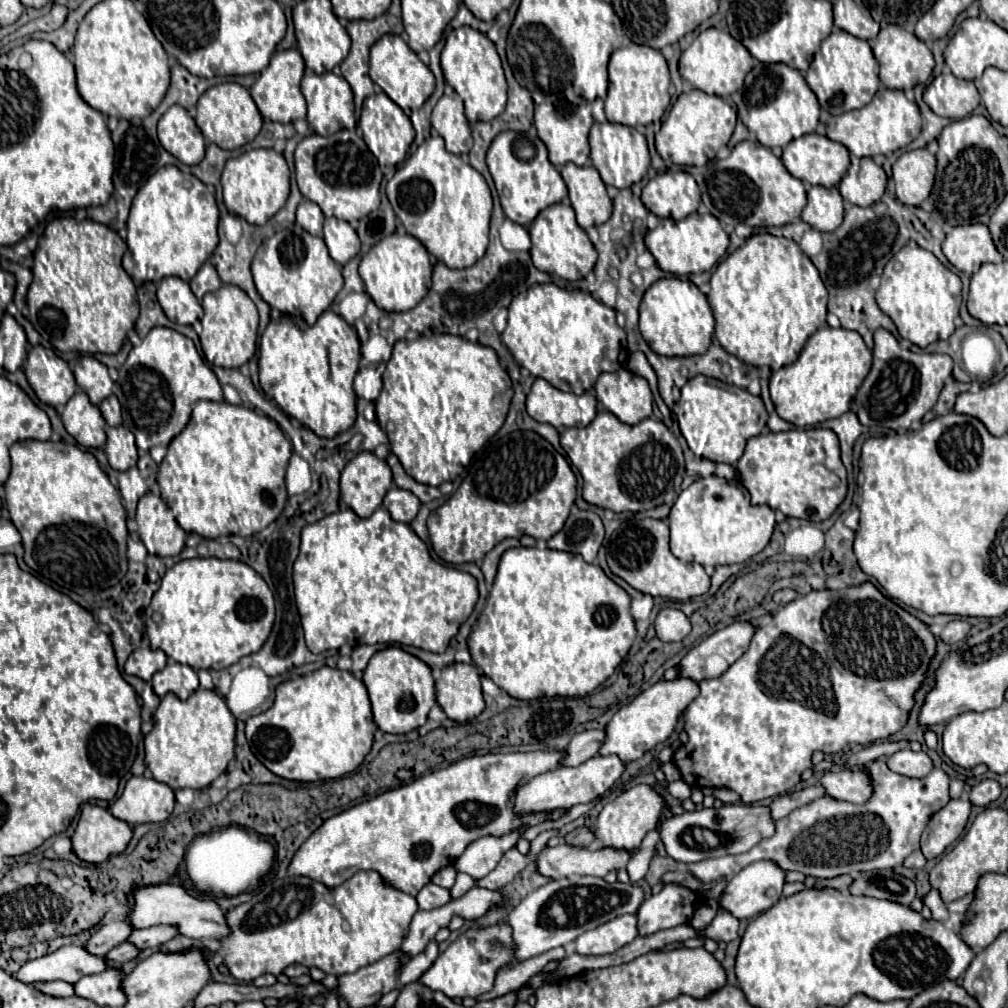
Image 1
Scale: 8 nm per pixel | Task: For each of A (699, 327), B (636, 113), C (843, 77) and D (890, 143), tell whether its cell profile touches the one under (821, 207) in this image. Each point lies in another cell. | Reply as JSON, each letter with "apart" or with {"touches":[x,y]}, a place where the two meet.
{"A":"apart","B":"apart","C":"apart","D":"apart"}

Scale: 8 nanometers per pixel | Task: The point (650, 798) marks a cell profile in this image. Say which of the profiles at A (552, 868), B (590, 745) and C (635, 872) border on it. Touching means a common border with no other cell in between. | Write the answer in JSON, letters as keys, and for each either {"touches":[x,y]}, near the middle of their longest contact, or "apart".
{"A":{"touches":[617,847]},"B":"apart","C":{"touches":[644,838]}}

